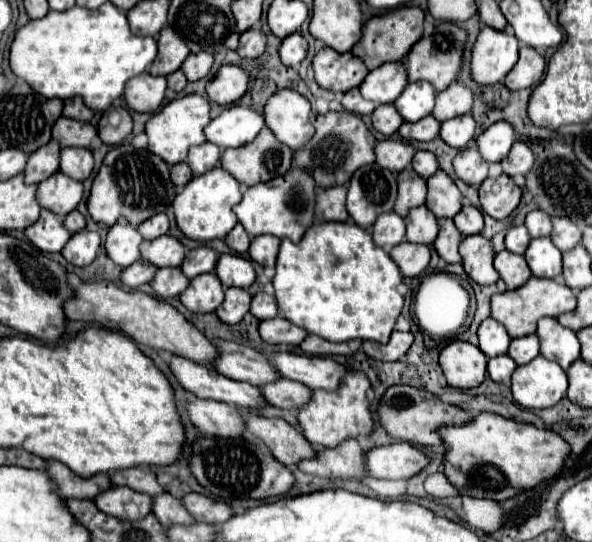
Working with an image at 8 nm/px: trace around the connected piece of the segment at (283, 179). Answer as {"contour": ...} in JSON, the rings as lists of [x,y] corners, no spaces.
{"contour":[[[293,166],[283,176],[247,188],[243,200],[233,206],[233,212],[251,236],[271,234],[277,238],[289,238],[291,242],[299,242],[305,230],[313,224],[315,182],[313,178],[309,178],[309,174],[305,174],[305,170]]]}

